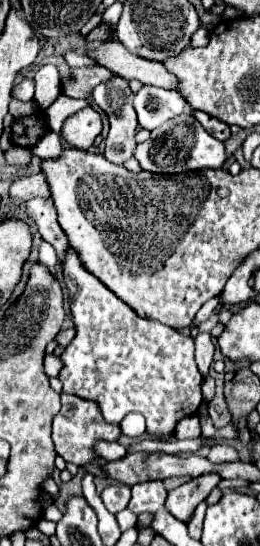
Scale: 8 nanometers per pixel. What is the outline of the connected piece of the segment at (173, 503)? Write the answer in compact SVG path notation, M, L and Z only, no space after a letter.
M201 475L197 479L183 483L181 487L169 491L165 509L171 515L175 515L179 521L187 521L193 509L211 493L211 489L217 487L219 481L221 481L221 475Z

